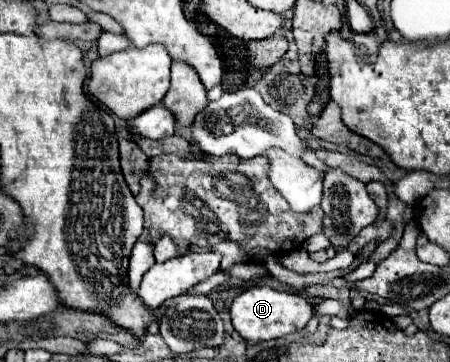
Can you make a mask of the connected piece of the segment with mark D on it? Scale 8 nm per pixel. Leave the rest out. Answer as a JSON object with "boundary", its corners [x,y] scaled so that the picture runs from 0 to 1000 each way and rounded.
{"boundary":[[[560,790],[542,801],[538,812],[529,812],[511,840],[511,873],[516,873],[520,912],[547,945],[587,945],[587,939],[622,934],[658,912],[671,912],[693,878],[693,867],[698,867],[693,840],[676,818],[609,801],[604,790]]]}

